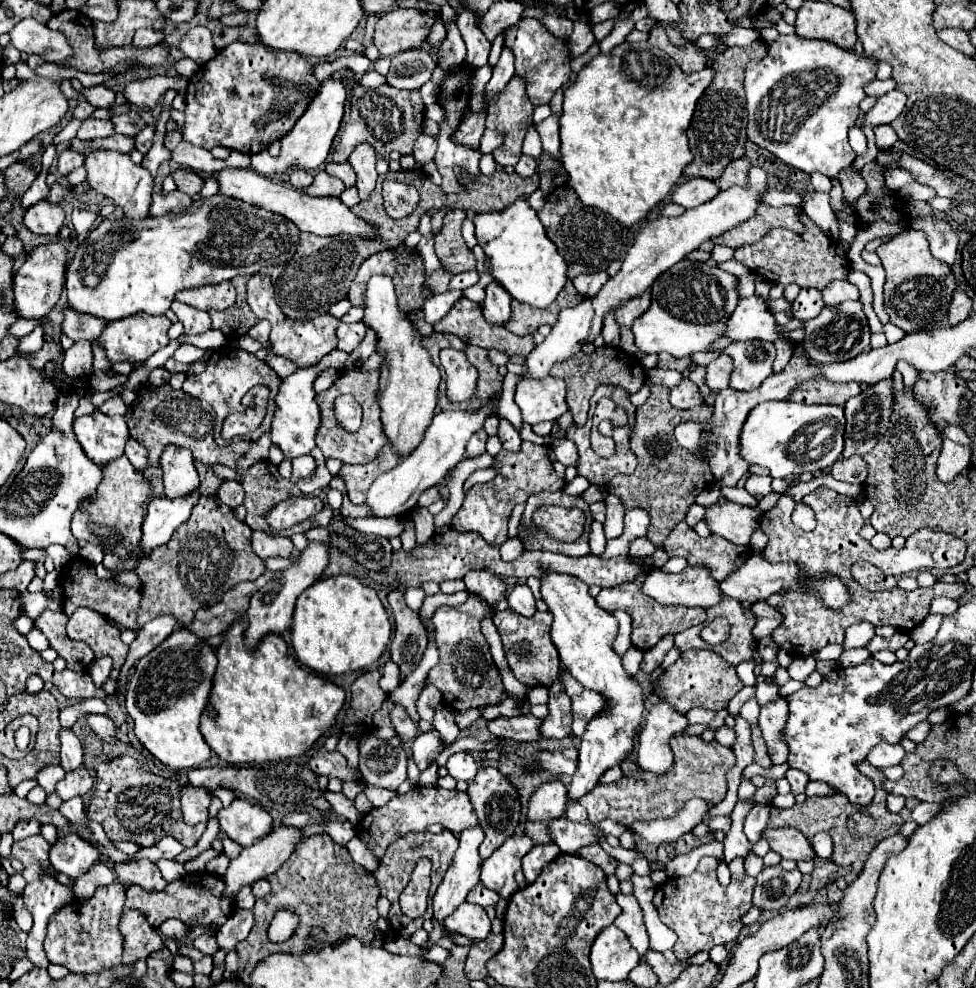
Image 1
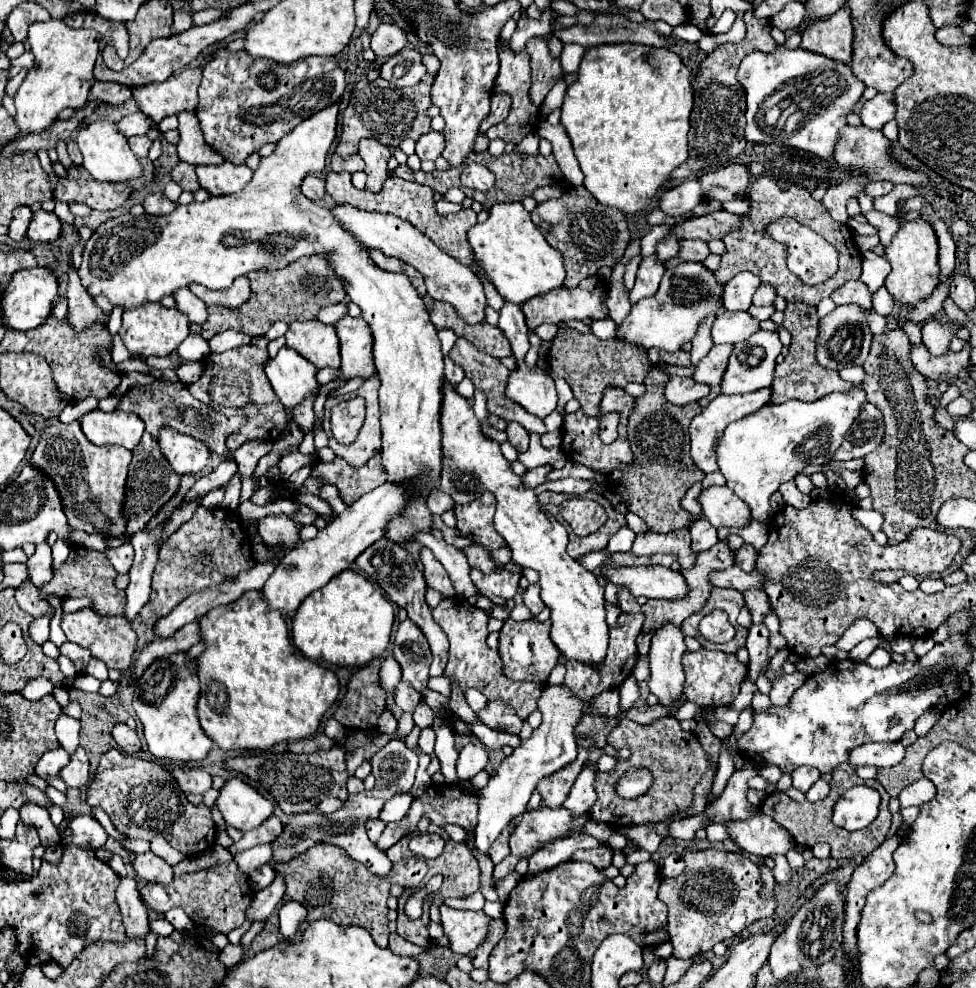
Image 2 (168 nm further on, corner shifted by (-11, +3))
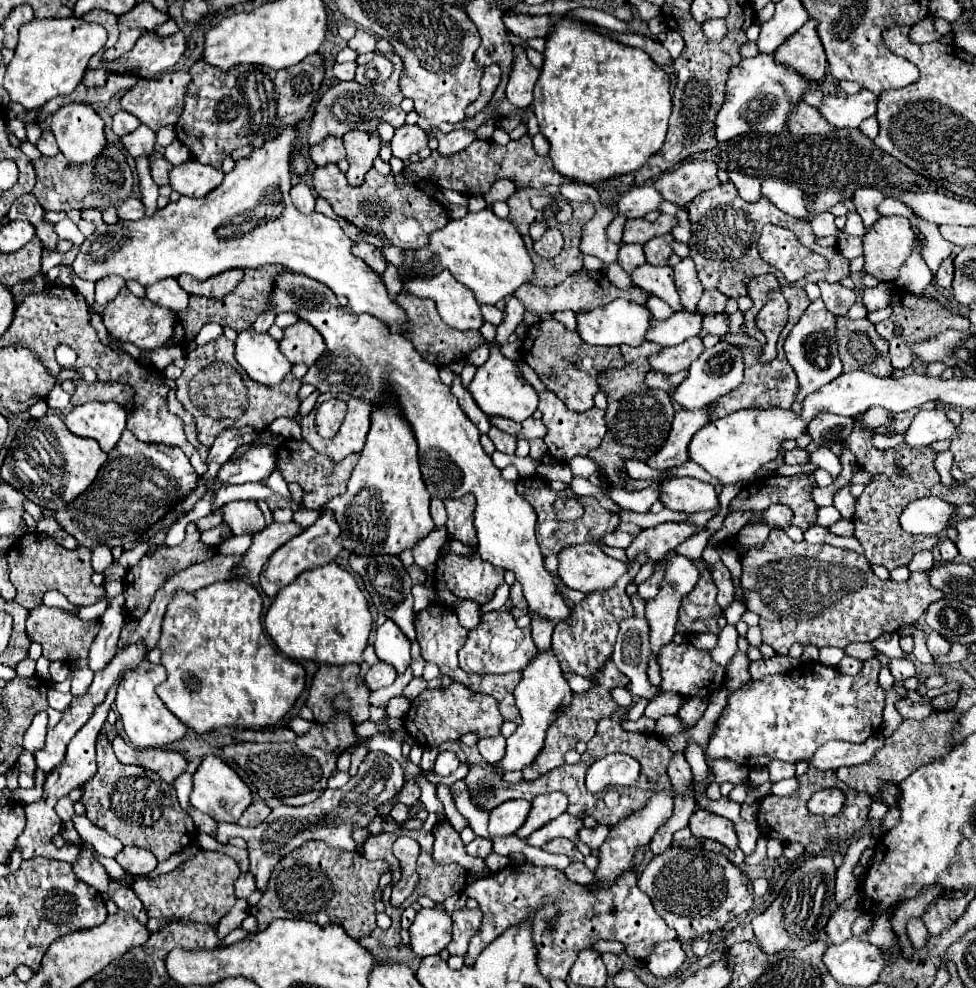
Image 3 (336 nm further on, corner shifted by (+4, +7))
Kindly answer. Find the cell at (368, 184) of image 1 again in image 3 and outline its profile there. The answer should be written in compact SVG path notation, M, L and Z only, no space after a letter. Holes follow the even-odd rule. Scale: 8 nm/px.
M352 130L344 134L344 146L346 146L346 160L350 164L346 178L352 186L360 186L364 182L366 172L372 168L372 160L380 152L380 136L370 132L358 132Z

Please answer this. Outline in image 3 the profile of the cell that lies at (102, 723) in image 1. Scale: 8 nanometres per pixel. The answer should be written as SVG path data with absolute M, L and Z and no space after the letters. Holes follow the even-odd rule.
M120 736L114 738L112 748L116 752L116 758L122 764L134 764L148 770L154 770L166 784L174 786L174 780L186 772L186 758L172 750L136 750L130 744L126 744Z

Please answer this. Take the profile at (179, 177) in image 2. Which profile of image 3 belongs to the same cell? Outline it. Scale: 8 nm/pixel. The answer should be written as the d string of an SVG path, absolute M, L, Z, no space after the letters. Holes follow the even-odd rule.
M158 158L150 164L150 172L152 172L152 180L158 186L168 186L168 174L172 170L172 164L166 158Z

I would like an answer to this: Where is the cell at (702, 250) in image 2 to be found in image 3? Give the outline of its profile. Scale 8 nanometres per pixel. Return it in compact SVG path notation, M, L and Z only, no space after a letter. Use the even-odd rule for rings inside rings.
M672 234L658 236L656 240L650 240L648 244L644 244L644 254L646 254L648 264L666 266L668 260L670 260L670 256L674 254L672 244L674 244L674 236Z

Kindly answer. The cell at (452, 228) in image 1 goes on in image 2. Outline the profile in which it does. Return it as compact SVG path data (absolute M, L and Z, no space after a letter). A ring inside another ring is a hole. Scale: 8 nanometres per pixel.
M329 172L327 174L327 194L337 202L337 204L351 204L359 210L379 210L379 212L387 212L387 214L395 214L407 222L411 222L419 232L423 232L429 240L433 240L435 246L439 246L443 252L447 252L449 256L453 256L455 260L463 262L463 264L471 264L473 256L471 256L471 246L467 244L467 230L471 226L475 226L477 222L477 214L467 208L461 210L457 214L437 214L435 210L435 202L433 202L433 190L427 186L421 186L417 182L407 182L403 178L397 176L389 176L385 182L385 188L379 194L371 194L369 190L357 190L351 184L351 174L349 172Z

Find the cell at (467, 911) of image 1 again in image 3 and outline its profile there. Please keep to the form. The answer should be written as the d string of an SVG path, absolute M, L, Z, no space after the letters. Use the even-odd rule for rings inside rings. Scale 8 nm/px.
M422 908L416 912L410 936L410 948L418 956L440 954L440 950L444 950L452 940L452 918L442 908Z

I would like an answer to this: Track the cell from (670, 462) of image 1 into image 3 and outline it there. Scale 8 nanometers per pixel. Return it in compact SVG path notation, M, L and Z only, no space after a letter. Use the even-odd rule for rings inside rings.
M640 358L626 364L622 370L608 370L600 374L600 390L608 392L608 432L600 448L592 450L588 456L598 464L598 470L604 474L610 488L624 490L624 484L628 480L624 460L648 460L662 448L670 434L670 424L674 420L674 402L670 394L652 390L644 384L644 376L650 368L650 362L646 358Z

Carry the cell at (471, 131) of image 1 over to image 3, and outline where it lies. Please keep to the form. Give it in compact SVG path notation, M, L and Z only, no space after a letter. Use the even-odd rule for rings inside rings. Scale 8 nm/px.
M498 66L486 68L486 70L484 70L484 76L482 76L482 80L480 80L480 90L482 90L482 92L480 92L478 100L466 108L466 116L468 116L468 118L474 118L478 112L482 112L482 110L486 108L486 104L490 102L494 90L496 90L496 86L498 86L498 82L500 82L500 68L498 68Z

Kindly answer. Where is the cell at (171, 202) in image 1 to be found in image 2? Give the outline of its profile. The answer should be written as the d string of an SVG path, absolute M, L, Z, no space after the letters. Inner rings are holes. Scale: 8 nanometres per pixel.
M161 192L157 194L149 194L143 202L143 208L147 214L153 214L153 216L163 216L163 214L169 214L175 210L175 204L169 202Z

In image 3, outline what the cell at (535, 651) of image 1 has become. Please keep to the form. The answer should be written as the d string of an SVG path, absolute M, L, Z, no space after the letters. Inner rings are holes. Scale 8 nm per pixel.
M494 610L486 612L482 616L482 622L478 628L470 630L468 642L458 652L460 666L466 672L476 674L508 674L508 672L524 672L526 666L536 658L538 650L532 640L532 628L518 628L516 620L508 610Z

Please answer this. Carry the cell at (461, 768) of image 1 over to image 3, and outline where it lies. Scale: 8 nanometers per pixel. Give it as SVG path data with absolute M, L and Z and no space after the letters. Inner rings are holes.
M440 752L438 758L436 758L436 764L434 764L434 772L438 776L450 776L456 768L460 766L460 760L454 752Z

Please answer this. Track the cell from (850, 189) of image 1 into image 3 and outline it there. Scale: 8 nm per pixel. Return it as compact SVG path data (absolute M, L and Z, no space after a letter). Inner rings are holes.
M844 236L844 240L838 244L838 250L848 260L852 260L856 256L862 256L862 238L858 238L858 236Z

